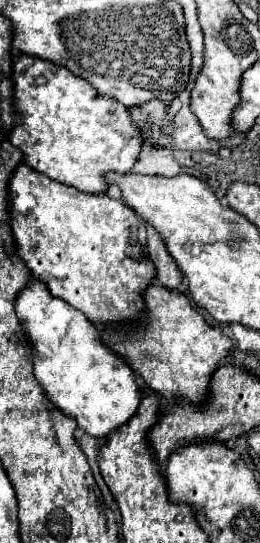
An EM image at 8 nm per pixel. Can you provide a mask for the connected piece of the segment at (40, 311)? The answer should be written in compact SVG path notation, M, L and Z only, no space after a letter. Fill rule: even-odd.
M34 280L18 294L16 316L34 346L34 376L52 402L76 418L78 428L96 438L108 436L138 412L142 390L136 374L124 358L100 342L100 334L80 310L54 298L42 282Z

